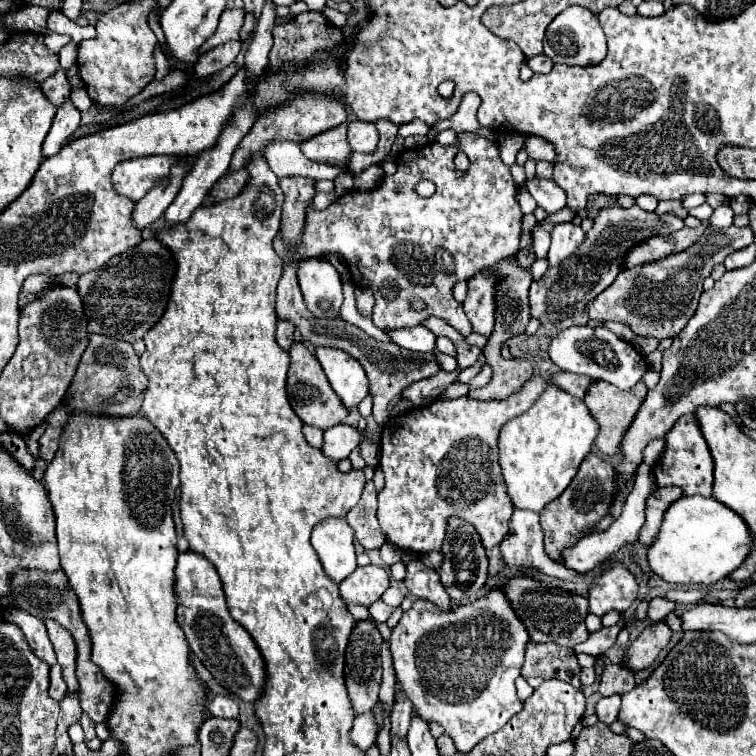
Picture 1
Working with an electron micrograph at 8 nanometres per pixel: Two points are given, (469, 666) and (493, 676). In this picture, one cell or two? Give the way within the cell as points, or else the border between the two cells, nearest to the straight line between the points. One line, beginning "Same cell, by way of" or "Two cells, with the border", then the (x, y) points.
Same cell, by way of (480, 672)

